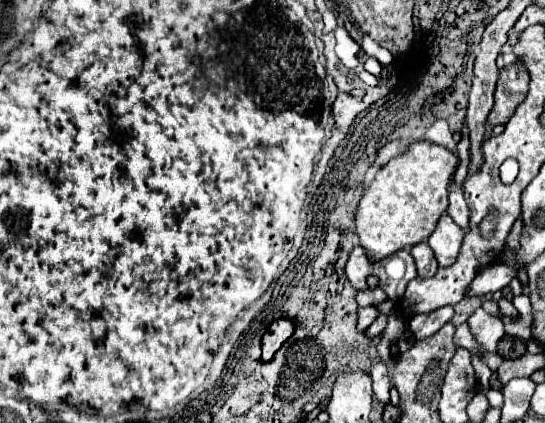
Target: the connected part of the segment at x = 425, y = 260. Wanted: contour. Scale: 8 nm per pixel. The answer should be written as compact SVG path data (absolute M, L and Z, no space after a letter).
M420 242L412 248L412 256L416 260L416 268L418 268L418 276L428 278L434 276L438 270L438 262L434 258L434 252L430 250L430 246L426 242Z

